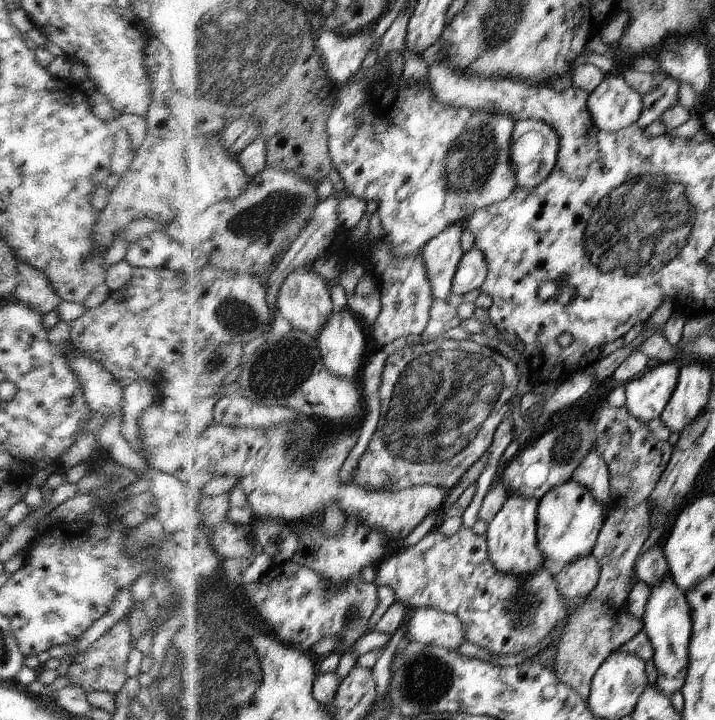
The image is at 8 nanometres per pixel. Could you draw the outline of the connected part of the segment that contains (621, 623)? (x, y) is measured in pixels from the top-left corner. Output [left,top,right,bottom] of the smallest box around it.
[555,502,655,699]

